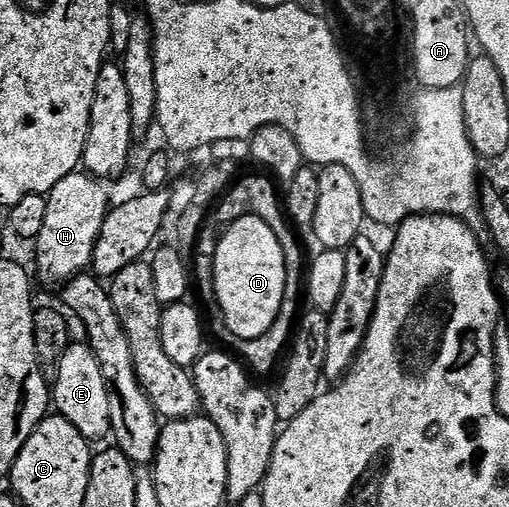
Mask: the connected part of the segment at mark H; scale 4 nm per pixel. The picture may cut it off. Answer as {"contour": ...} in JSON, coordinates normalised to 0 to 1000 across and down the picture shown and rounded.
{"contour":[[[171,337],[138,341],[114,367],[92,381],[90,438],[71,464],[71,529],[94,560],[126,564],[159,538],[175,535],[187,481],[194,473],[202,438],[216,416],[206,357],[175,347]]]}

